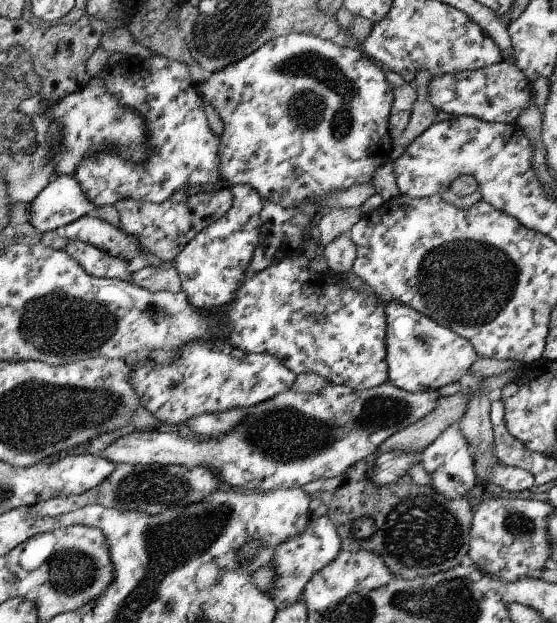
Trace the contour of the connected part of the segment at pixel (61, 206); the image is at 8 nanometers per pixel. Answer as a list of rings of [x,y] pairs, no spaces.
[[[59,174],[31,203],[29,210],[31,224],[43,235],[51,230],[60,231],[83,216],[94,214],[97,208],[93,200],[85,196],[75,176]]]

